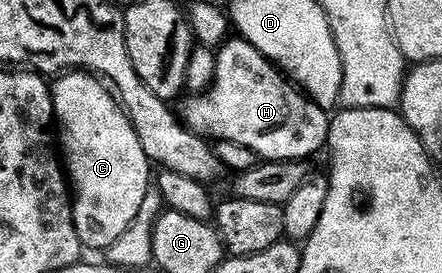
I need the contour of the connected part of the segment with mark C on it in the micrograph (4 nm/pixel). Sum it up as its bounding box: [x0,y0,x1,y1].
[49,71,151,250]

